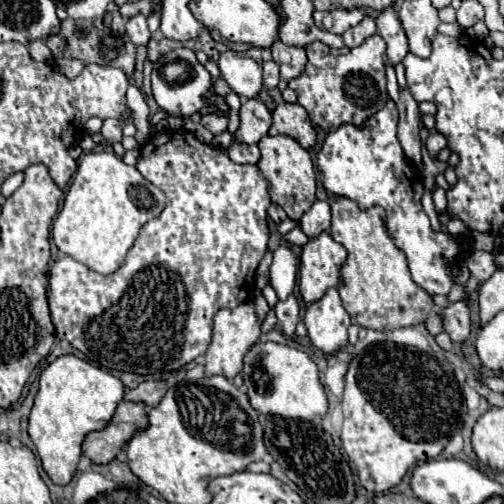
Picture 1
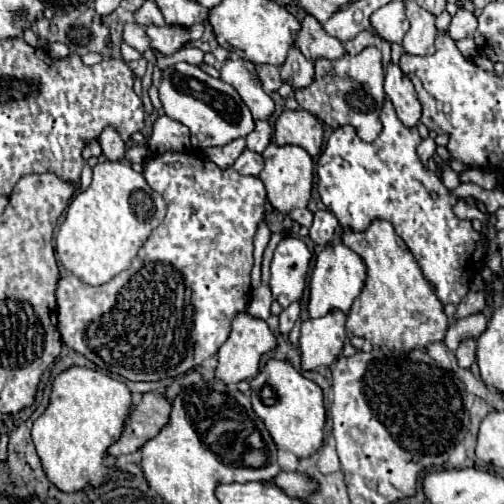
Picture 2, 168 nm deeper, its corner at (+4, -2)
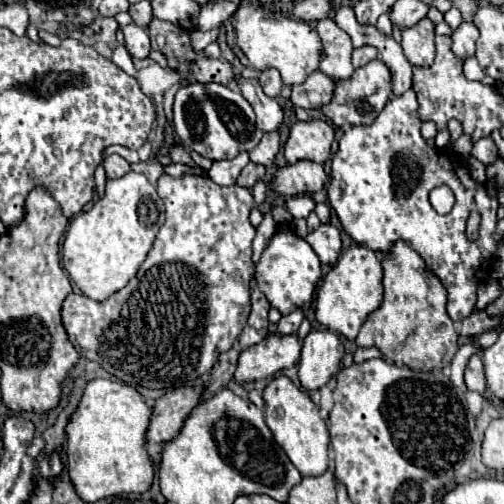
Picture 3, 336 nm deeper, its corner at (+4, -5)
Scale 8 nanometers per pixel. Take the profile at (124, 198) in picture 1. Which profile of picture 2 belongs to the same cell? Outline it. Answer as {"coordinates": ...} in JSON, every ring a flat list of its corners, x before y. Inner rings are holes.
{"coordinates":[[103,160,97,162,93,168,93,180,91,186,83,192,77,192,65,212,65,220,59,226,57,232,57,256,61,264,75,276,79,276,83,282,91,286,99,286,109,282,115,274,123,272,127,266,131,266,131,260,137,256,137,250,143,246,143,242,149,238,151,230,157,228,165,218,167,204,161,194,149,188,141,172,135,172,129,162,125,160]]}

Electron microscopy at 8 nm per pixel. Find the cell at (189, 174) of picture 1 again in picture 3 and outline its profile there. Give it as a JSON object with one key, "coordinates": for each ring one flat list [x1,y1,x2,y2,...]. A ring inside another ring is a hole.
{"coordinates":[[161,175,157,181,157,191,159,197,165,203,165,213,167,219,163,223,163,227,159,229,159,235,155,239,153,249,149,251,145,263,141,265,139,273,127,283,127,287,123,287,121,291,113,293,107,301,97,303,91,301,89,297,81,295,81,293,71,293,65,303,63,303,63,327,69,333,71,343,75,345,75,349,79,351,81,357,89,359,89,361,97,361,99,365,107,363,107,373,115,375,117,379,129,383,129,385,141,385,147,389,175,389,187,383,195,383,203,373,211,371,211,367,215,365,219,353,229,351,235,341,239,339,247,317,251,313,251,279,255,273,255,263,251,261,251,241,255,237,255,227,249,223,249,211,253,209,253,197,249,189,243,189,239,185,231,185,231,187,221,187,217,183,213,183,207,175,181,175,181,177,171,177,171,175]]}

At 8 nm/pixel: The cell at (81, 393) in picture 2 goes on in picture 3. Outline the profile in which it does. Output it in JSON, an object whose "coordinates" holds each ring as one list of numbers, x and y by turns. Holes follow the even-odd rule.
{"coordinates":[[93,379,87,383,83,399,67,425,67,471,77,489,77,495,83,501,95,503,99,499,107,499,121,493,145,493,151,487,155,479,155,469,147,453,145,437,151,413,153,411,145,403,141,393,127,383,117,383,109,379]]}

